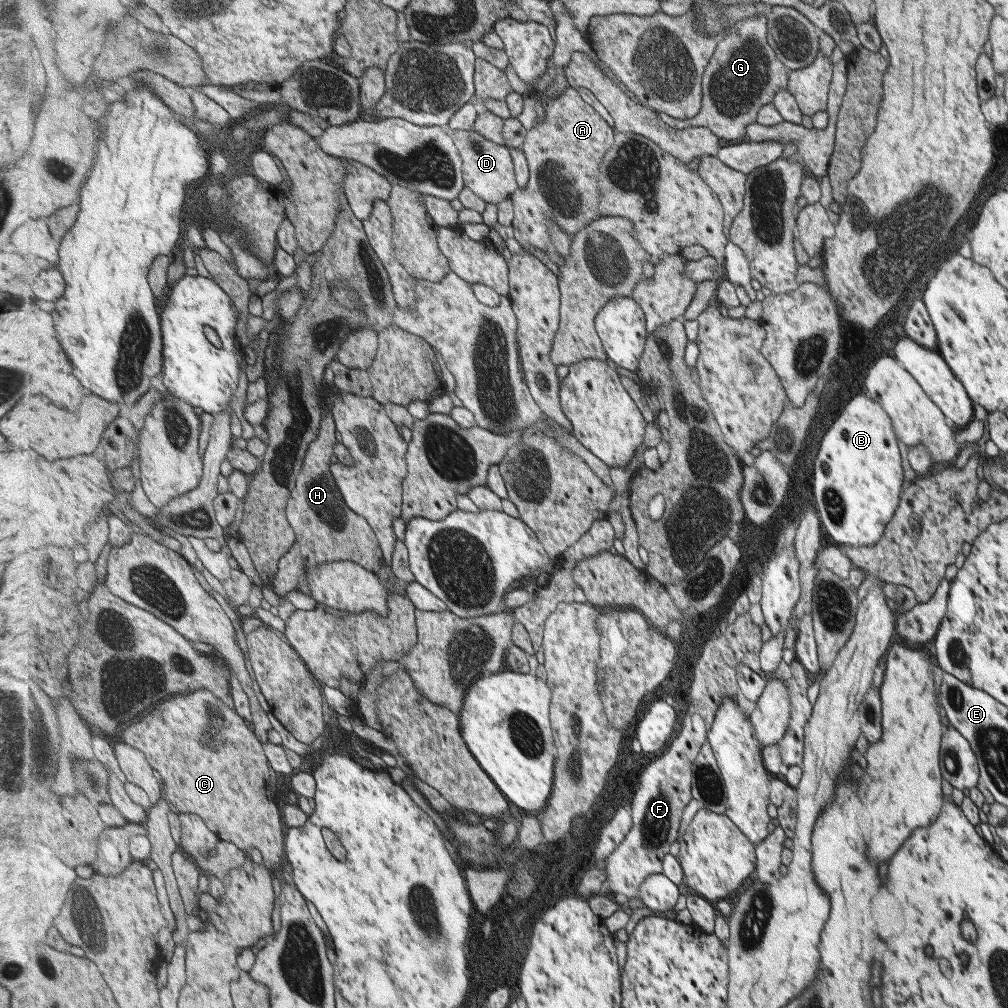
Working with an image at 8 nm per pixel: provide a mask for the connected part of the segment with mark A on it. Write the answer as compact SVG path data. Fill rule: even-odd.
M567 87L559 96L547 97L544 100L546 110L545 118L532 130L527 130L522 149L527 155L531 174L526 187L517 189L511 196L514 202L515 219L513 228L518 240L528 245L547 252L550 247L555 248L554 240L550 233L550 219L553 218L565 233L574 235L589 226L599 217L597 212L599 192L599 180L601 161L615 144L616 130L604 116L591 106L582 96L579 90Z

